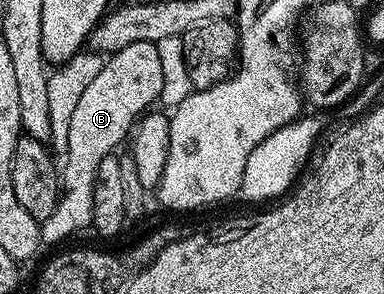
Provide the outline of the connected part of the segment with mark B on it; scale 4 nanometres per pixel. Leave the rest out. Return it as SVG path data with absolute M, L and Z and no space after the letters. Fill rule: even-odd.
M142 41L141 43L129 43L129 47L121 47L121 51L110 54L104 60L101 71L97 71L97 79L93 79L93 83L89 83L89 87L85 87L85 95L81 95L81 100L77 103L77 108L73 110L73 119L69 122L69 127L65 131L67 137L67 166L62 166L61 169L61 196L57 207L53 211L53 215L49 215L49 219L45 219L41 223L41 241L44 246L55 245L58 241L63 241L66 237L71 237L74 233L79 233L82 229L90 230L92 228L91 220L93 219L93 185L97 179L97 167L101 167L101 159L112 156L116 152L115 148L122 143L123 140L128 140L129 134L134 130L140 117L144 116L152 108L151 104L156 104L159 101L159 92L161 91L161 83L163 76L161 75L161 59L157 56L157 44L154 41Z

